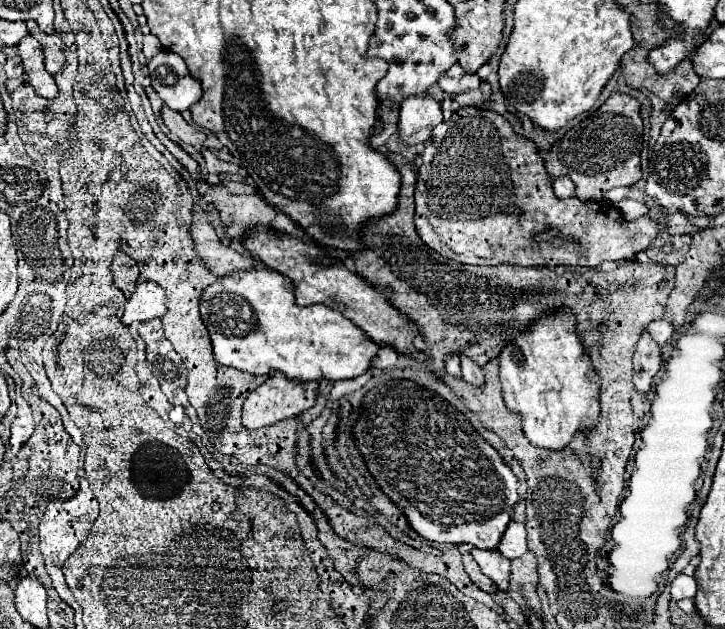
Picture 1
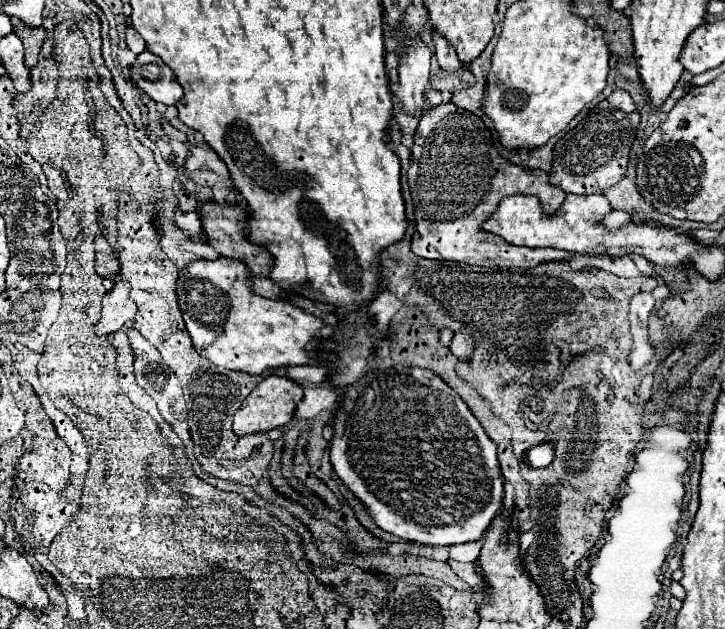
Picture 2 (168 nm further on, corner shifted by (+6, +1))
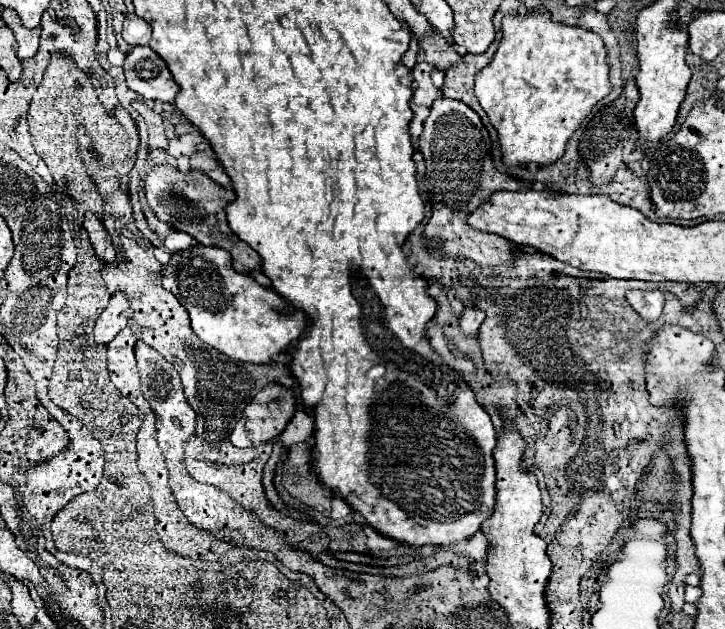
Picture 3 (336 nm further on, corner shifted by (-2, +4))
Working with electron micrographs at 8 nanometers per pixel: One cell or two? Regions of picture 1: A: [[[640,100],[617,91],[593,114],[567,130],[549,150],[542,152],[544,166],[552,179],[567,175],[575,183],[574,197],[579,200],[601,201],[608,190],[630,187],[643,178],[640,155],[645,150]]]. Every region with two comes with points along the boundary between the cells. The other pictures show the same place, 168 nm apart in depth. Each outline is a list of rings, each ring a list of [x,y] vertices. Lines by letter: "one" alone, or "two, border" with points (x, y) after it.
A: one

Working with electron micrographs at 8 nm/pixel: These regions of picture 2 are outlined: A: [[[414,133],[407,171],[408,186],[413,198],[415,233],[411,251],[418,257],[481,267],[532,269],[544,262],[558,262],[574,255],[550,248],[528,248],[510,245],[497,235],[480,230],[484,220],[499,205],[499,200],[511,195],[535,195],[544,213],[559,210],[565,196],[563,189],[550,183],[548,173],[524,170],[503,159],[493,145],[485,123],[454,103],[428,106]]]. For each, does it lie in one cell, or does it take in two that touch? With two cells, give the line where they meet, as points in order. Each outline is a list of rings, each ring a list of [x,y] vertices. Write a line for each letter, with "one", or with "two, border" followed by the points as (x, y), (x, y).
A: one

